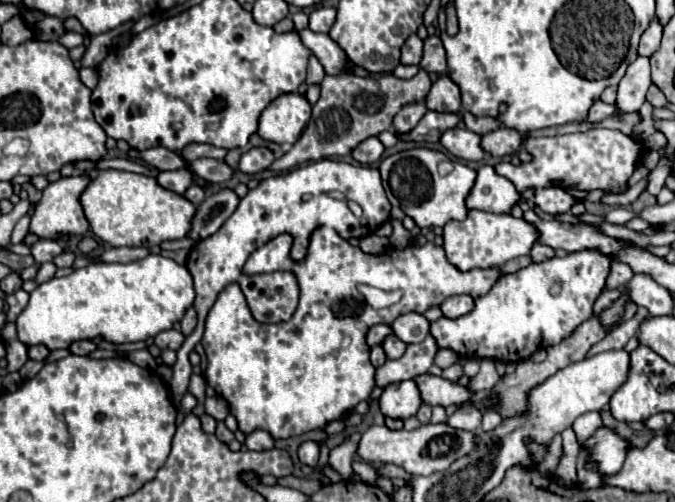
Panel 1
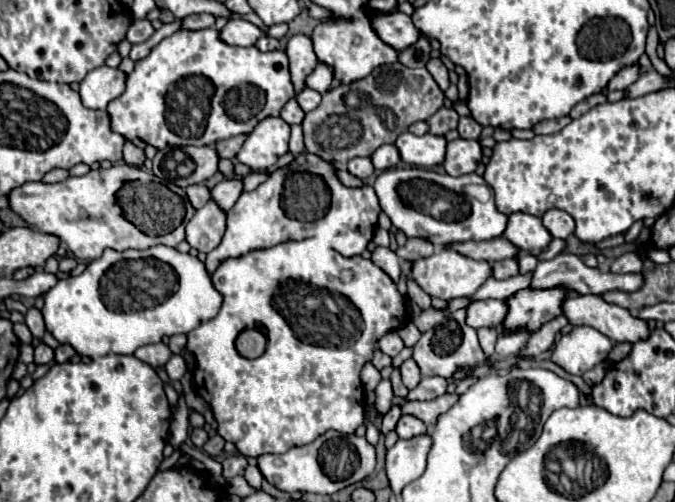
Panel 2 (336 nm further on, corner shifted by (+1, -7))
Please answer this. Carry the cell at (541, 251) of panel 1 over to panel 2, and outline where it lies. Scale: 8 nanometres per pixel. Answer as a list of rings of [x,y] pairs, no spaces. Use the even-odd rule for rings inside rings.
[[[509,258],[509,260],[499,260],[495,262],[493,266],[493,278],[497,280],[505,280],[505,278],[511,278],[511,276],[517,276],[519,274],[519,266],[517,266],[517,260]]]

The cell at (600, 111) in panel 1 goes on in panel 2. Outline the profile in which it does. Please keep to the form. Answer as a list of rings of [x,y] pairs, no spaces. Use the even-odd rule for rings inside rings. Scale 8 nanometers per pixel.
[[[569,116],[553,118],[553,120],[541,120],[541,122],[537,122],[531,130],[533,130],[535,134],[555,134],[555,132],[559,132],[563,126],[567,126],[567,122],[571,122]]]

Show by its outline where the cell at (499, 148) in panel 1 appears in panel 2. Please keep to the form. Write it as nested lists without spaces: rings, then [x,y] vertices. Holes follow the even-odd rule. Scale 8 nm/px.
[[[457,138],[453,142],[447,142],[443,168],[449,176],[463,176],[475,172],[481,156],[481,144],[477,140]]]

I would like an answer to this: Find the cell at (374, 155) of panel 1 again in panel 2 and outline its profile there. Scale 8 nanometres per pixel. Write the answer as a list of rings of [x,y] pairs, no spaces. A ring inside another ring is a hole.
[[[353,158],[349,164],[347,164],[347,170],[349,174],[361,178],[361,180],[367,180],[375,174],[375,168],[371,166],[371,160],[369,158]]]

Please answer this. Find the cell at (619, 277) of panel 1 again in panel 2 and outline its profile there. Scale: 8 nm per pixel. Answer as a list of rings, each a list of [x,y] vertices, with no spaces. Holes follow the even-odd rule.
[[[635,252],[623,254],[611,264],[611,272],[615,274],[629,274],[629,272],[641,272],[641,270],[643,270],[643,258]]]

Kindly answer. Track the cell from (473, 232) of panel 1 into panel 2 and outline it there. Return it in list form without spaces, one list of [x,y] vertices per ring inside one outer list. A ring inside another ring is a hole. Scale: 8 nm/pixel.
[[[441,248],[439,252],[415,260],[411,266],[411,278],[421,286],[425,294],[431,298],[441,298],[441,300],[453,300],[453,298],[467,298],[471,296],[487,278],[491,276],[491,264],[483,260],[471,260],[467,256],[461,256],[455,250]]]

